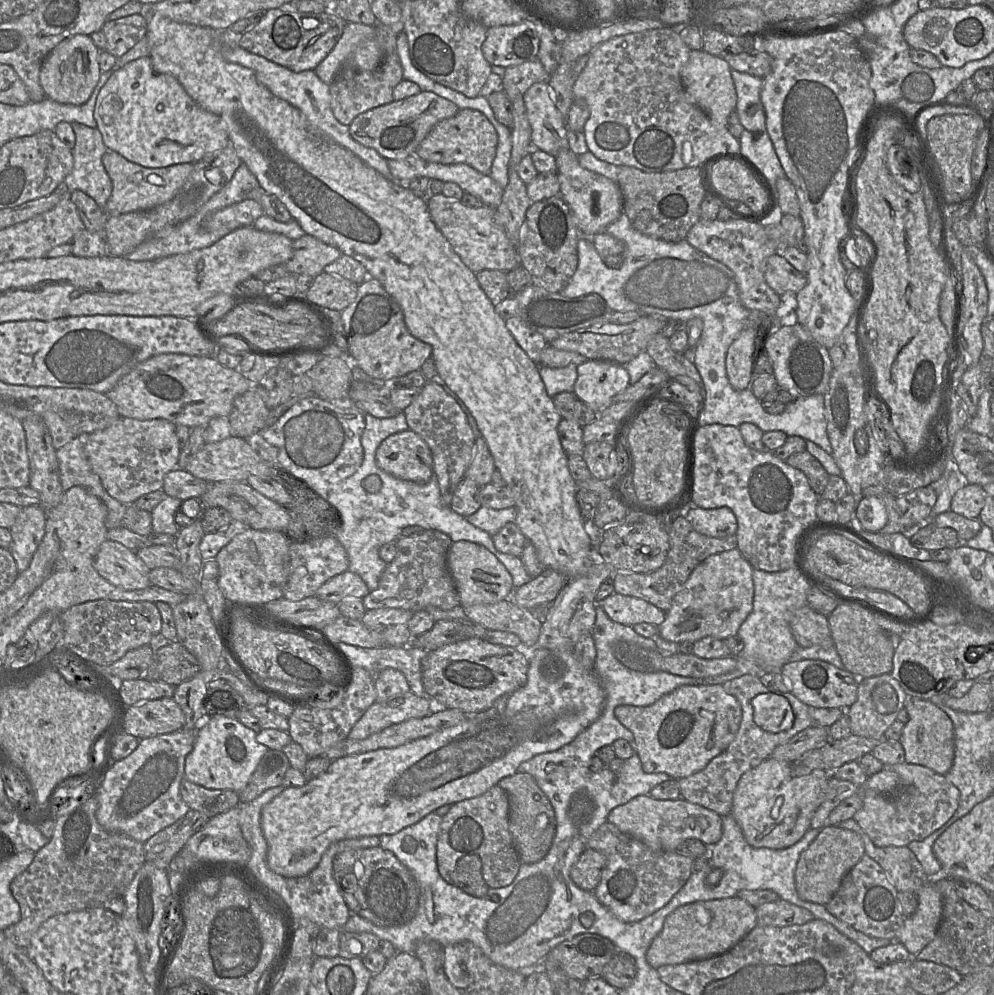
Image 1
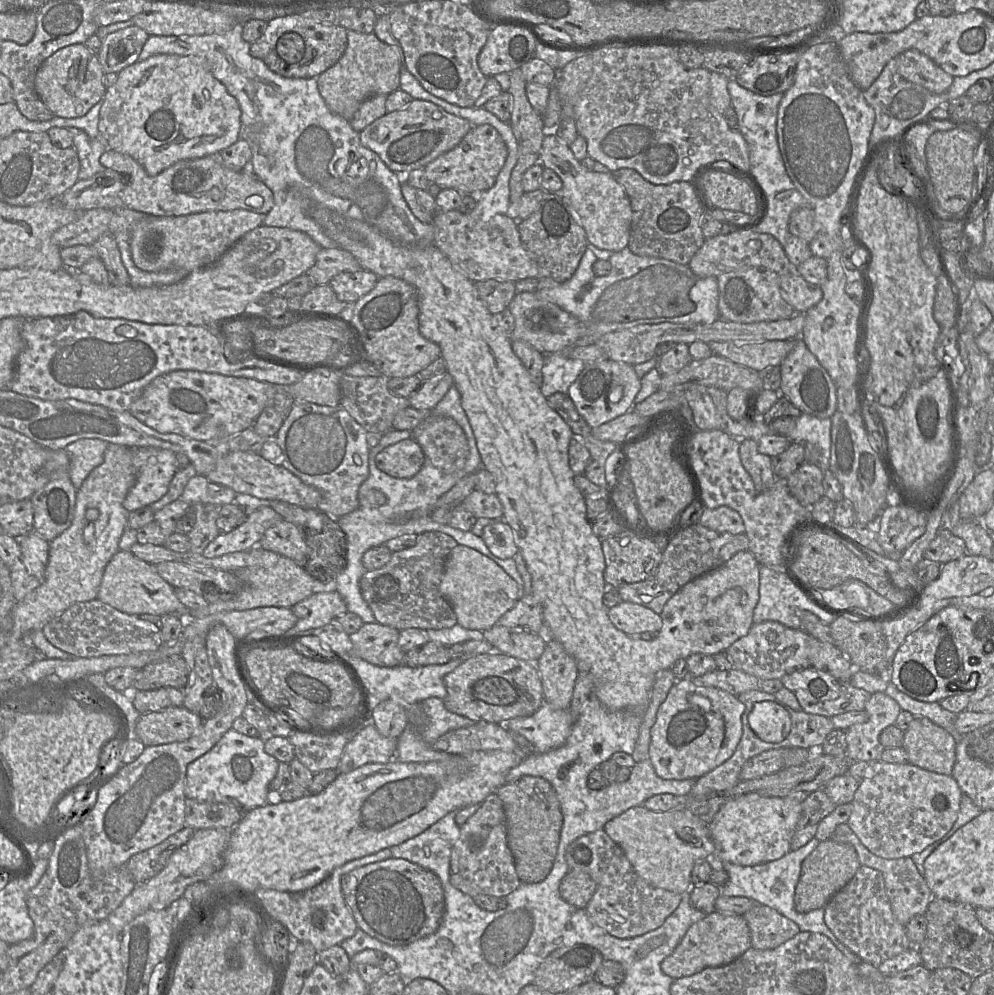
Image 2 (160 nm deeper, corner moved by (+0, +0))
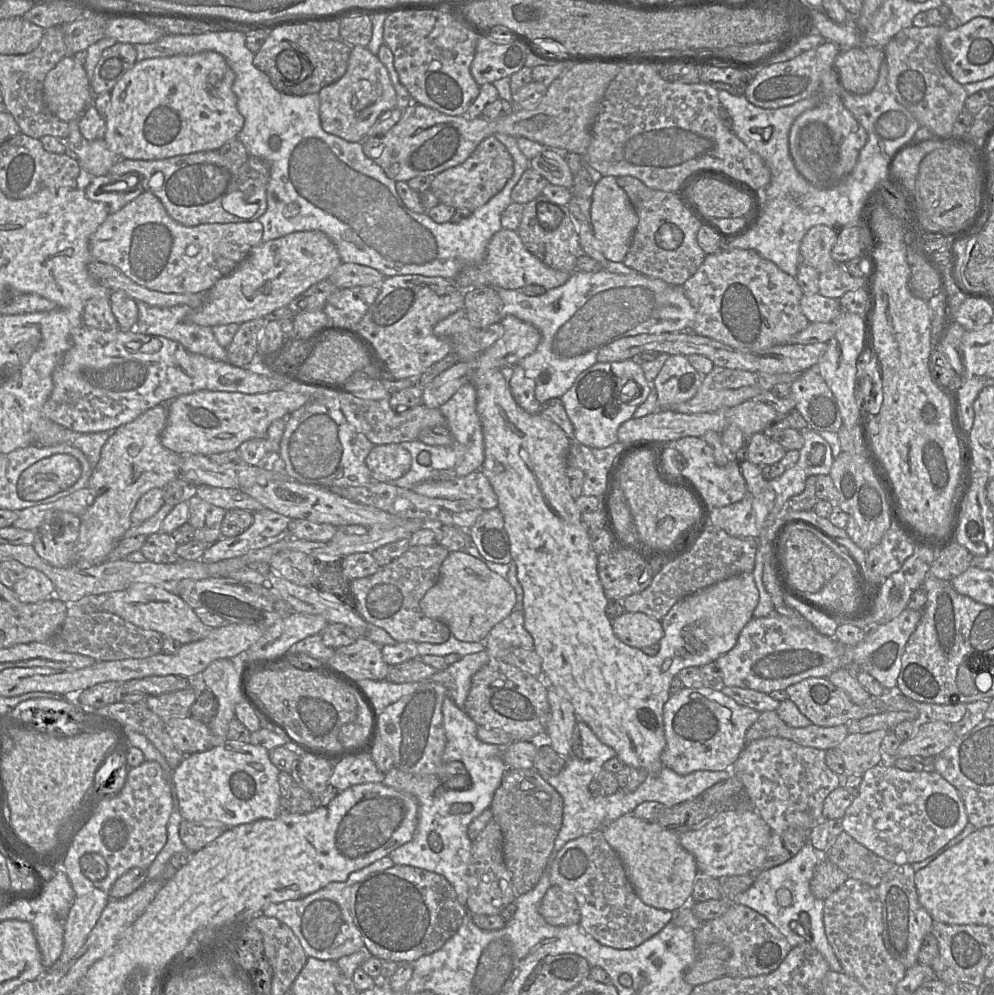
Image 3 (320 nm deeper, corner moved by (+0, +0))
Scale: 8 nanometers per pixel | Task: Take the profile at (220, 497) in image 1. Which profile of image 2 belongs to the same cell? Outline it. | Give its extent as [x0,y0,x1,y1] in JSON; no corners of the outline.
[260,519,308,566]

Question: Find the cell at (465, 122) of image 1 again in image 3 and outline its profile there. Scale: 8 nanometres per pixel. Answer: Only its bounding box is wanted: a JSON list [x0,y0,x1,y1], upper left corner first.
[430,136,513,212]

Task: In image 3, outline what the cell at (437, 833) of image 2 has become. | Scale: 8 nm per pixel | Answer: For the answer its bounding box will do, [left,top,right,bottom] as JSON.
[382,697,508,902]

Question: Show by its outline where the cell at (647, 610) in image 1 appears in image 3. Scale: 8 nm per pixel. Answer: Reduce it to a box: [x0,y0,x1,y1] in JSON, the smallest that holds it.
[611,611,664,650]

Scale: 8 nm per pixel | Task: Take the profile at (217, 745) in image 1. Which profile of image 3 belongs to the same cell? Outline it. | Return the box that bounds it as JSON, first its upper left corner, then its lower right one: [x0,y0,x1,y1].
[173,740,280,828]

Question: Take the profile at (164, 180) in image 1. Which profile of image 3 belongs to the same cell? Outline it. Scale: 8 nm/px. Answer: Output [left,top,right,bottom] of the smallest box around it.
[110,151,270,226]

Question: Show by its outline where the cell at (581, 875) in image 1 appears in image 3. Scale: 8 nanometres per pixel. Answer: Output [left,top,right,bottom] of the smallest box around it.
[539,885,580,926]

